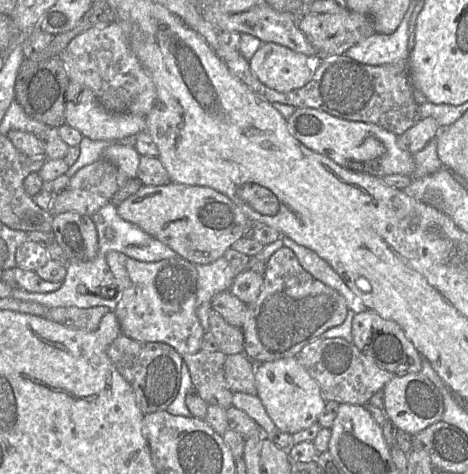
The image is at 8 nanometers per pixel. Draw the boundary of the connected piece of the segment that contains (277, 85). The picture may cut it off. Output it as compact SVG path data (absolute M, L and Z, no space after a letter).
M272 42L263 43L249 65L260 82L278 92L290 92L306 85L315 67L311 58Z

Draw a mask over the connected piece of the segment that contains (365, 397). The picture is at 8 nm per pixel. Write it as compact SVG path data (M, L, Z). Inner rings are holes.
M343 338L315 339L301 349L296 359L319 384L321 396L326 402L363 406L394 377Z

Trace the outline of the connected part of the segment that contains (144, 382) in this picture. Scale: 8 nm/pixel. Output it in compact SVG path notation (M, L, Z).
M121 333L108 347L107 355L131 385L143 415L166 410L177 396L183 357L166 343L139 342Z

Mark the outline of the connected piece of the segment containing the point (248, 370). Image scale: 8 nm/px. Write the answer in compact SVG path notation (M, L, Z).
M244 353L226 356L224 363L224 377L229 389L233 393L257 395L255 382L256 362Z

